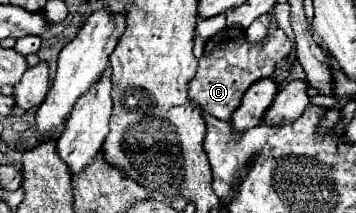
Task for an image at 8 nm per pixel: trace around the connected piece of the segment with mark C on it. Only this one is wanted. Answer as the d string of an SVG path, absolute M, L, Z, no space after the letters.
M225 27L219 35L207 39L197 73L189 83L189 99L195 101L205 113L221 121L231 121L231 115L241 105L241 97L249 89L249 85L261 77L271 77L277 63L287 57L291 49L293 43L281 29L275 29L261 45L251 45L245 37L245 31Z

